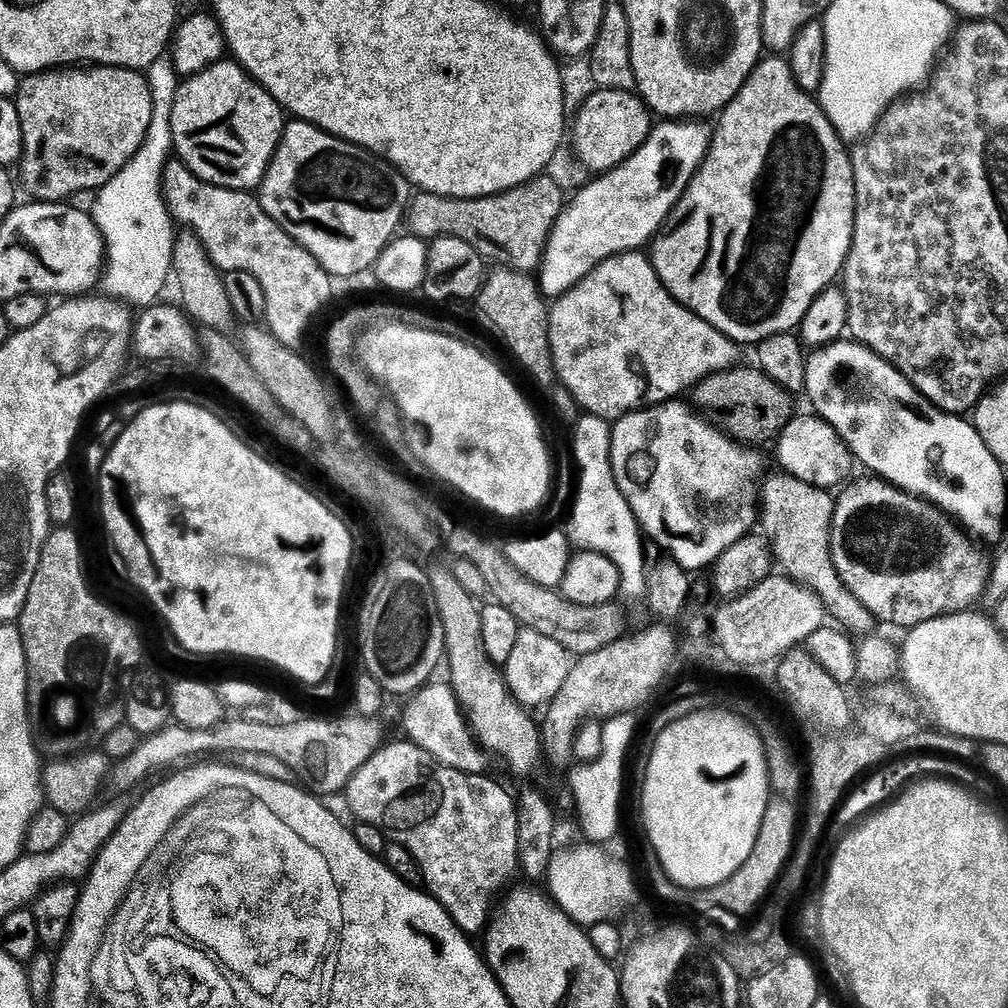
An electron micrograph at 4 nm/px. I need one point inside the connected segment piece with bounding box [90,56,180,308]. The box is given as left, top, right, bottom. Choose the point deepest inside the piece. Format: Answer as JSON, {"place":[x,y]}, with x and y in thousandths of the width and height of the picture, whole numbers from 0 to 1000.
{"place":[129,210]}

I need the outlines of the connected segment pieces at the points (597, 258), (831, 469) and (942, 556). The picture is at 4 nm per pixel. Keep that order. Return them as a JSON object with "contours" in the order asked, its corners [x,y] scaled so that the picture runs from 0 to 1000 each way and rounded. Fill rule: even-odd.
{"contours":[[[[663,117],[652,122],[639,144],[623,159],[618,159],[606,171],[587,177],[587,180],[563,199],[559,212],[554,216],[540,249],[540,258],[534,267],[534,281],[537,290],[544,296],[555,296],[564,290],[577,276],[585,273],[598,258],[616,254],[618,250],[639,248],[651,236],[651,231],[659,225],[663,214],[671,206],[677,192],[683,188],[694,162],[706,144],[707,128],[690,117]]],[[[809,411],[803,413],[791,412],[782,418],[782,422],[775,427],[769,438],[770,452],[774,455],[773,462],[779,469],[786,471],[806,483],[825,486],[832,476],[842,475],[841,467],[847,461],[847,448],[836,435],[821,421],[820,416]]],[[[861,475],[865,476],[842,479],[842,484],[828,497],[824,553],[835,577],[839,577],[851,597],[855,597],[874,620],[886,619],[893,625],[961,604],[964,594],[978,581],[978,560],[972,557],[967,542],[959,536],[961,533],[929,501],[896,488],[879,476]]]]}

